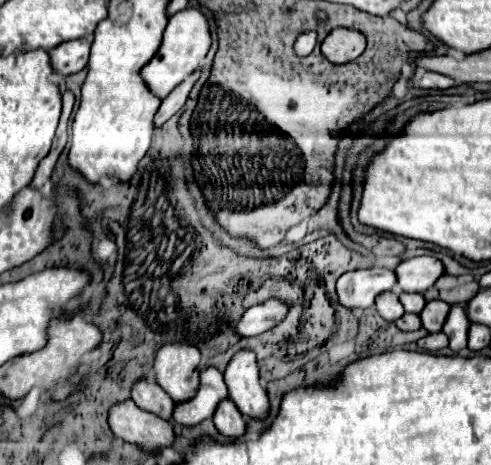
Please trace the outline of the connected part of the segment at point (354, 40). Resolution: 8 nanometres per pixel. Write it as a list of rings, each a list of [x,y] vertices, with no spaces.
[[[334,29],[322,43],[322,53],[328,57],[332,63],[342,65],[354,61],[358,55],[364,53],[364,35],[352,29]]]

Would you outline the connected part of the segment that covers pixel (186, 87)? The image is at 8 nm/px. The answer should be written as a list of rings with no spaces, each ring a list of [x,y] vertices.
[[[194,71],[194,73],[192,73],[190,77],[186,77],[168,97],[162,99],[162,105],[160,105],[160,109],[158,109],[156,117],[154,117],[154,127],[162,127],[174,113],[178,113],[178,111],[184,107],[184,103],[186,103],[186,99],[188,99],[194,83],[198,81],[198,77],[200,77],[200,71]]]

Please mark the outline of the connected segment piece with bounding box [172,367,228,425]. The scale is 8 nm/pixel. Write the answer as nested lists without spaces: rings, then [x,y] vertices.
[[[208,367],[200,377],[200,391],[196,399],[178,403],[174,409],[174,421],[180,425],[196,425],[214,415],[222,399],[228,397],[228,387],[218,369]]]

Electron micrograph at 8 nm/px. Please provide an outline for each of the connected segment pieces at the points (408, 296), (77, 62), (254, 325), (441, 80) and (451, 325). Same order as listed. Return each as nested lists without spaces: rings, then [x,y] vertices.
[[[400,293],[400,303],[406,313],[420,313],[426,305],[426,299],[422,293]]]
[[[74,39],[60,43],[50,51],[52,55],[52,67],[56,69],[58,75],[68,77],[78,71],[82,71],[88,65],[90,57],[90,41],[86,39]]]
[[[272,297],[260,305],[254,305],[250,307],[240,323],[238,323],[238,333],[244,335],[244,337],[254,337],[254,335],[260,335],[268,329],[272,329],[276,323],[280,323],[288,313],[288,305],[278,299],[278,297]]]
[[[430,71],[420,81],[420,87],[424,87],[424,89],[450,89],[450,87],[456,87],[456,85],[458,83],[454,79],[438,75],[438,73],[430,73]]]
[[[452,305],[450,311],[448,311],[448,319],[444,321],[442,333],[448,335],[448,339],[450,339],[450,349],[452,349],[454,353],[466,347],[468,327],[470,327],[470,321],[468,321],[468,317],[466,317],[466,309],[460,307],[460,305]]]

